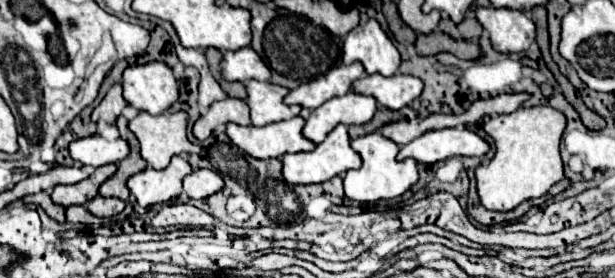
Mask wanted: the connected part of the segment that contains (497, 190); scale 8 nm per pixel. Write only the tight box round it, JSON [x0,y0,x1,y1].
[476,106,566,212]

